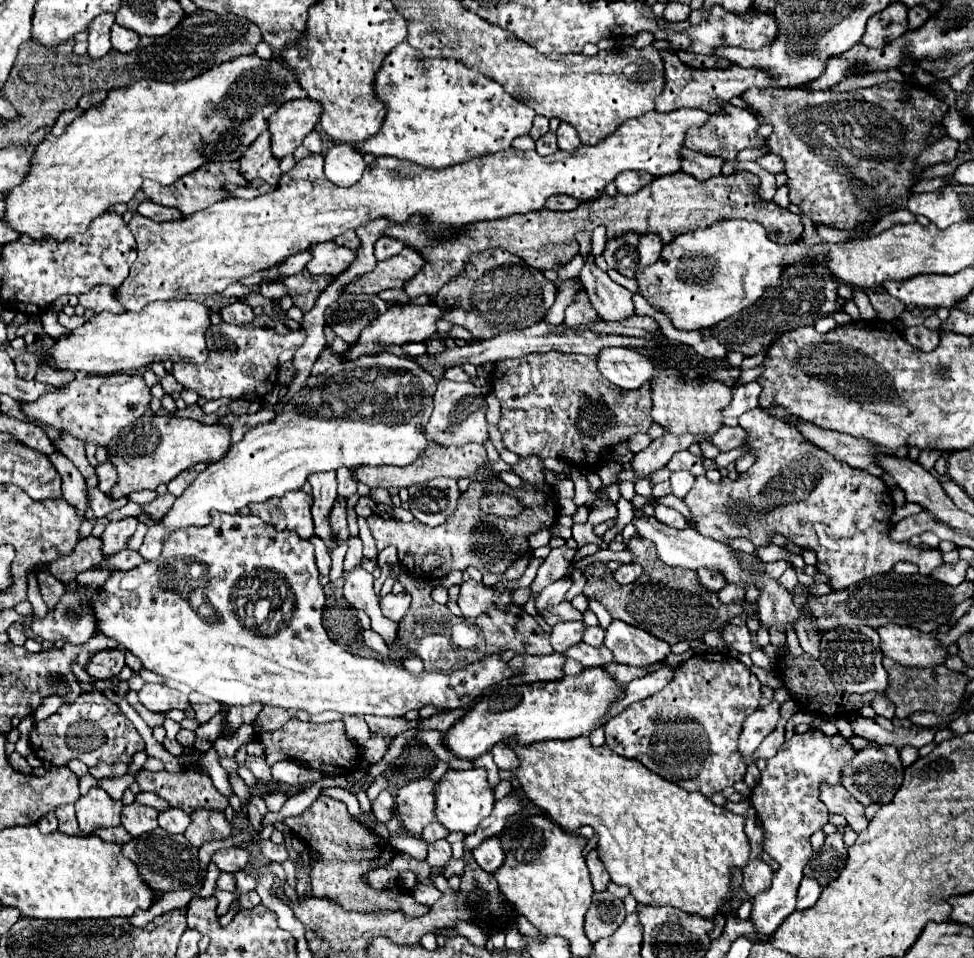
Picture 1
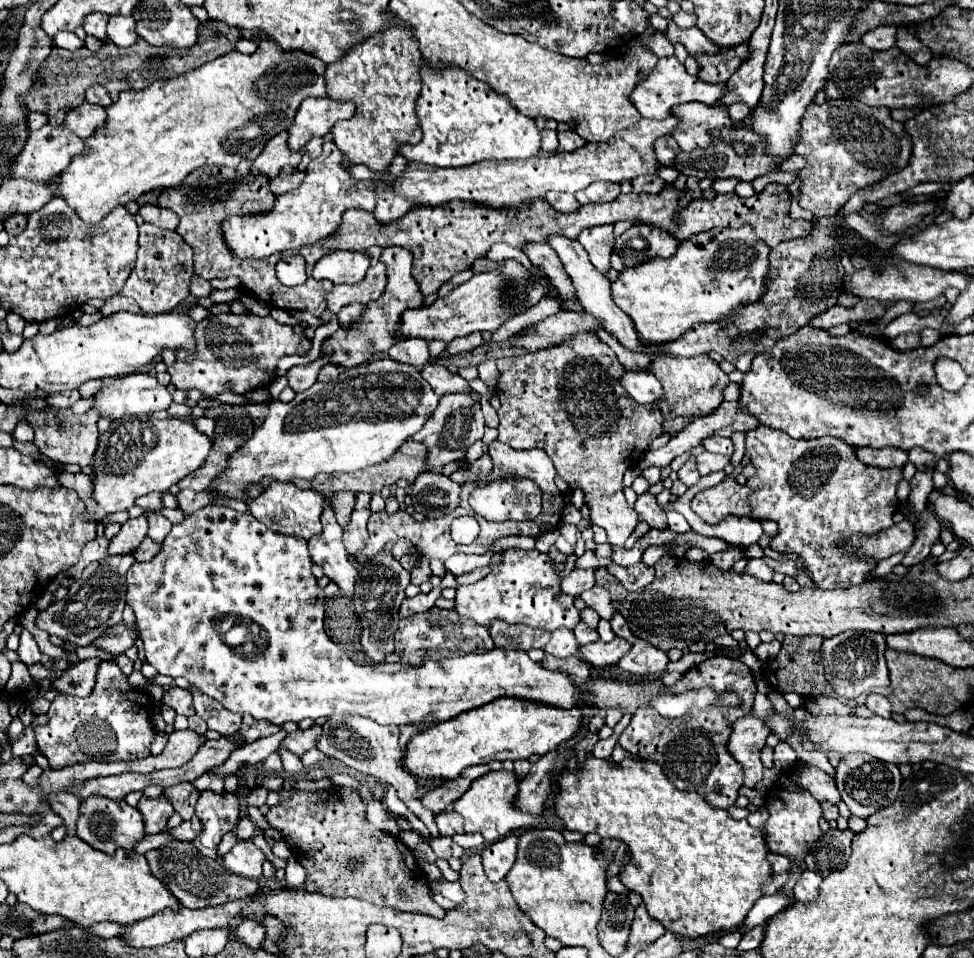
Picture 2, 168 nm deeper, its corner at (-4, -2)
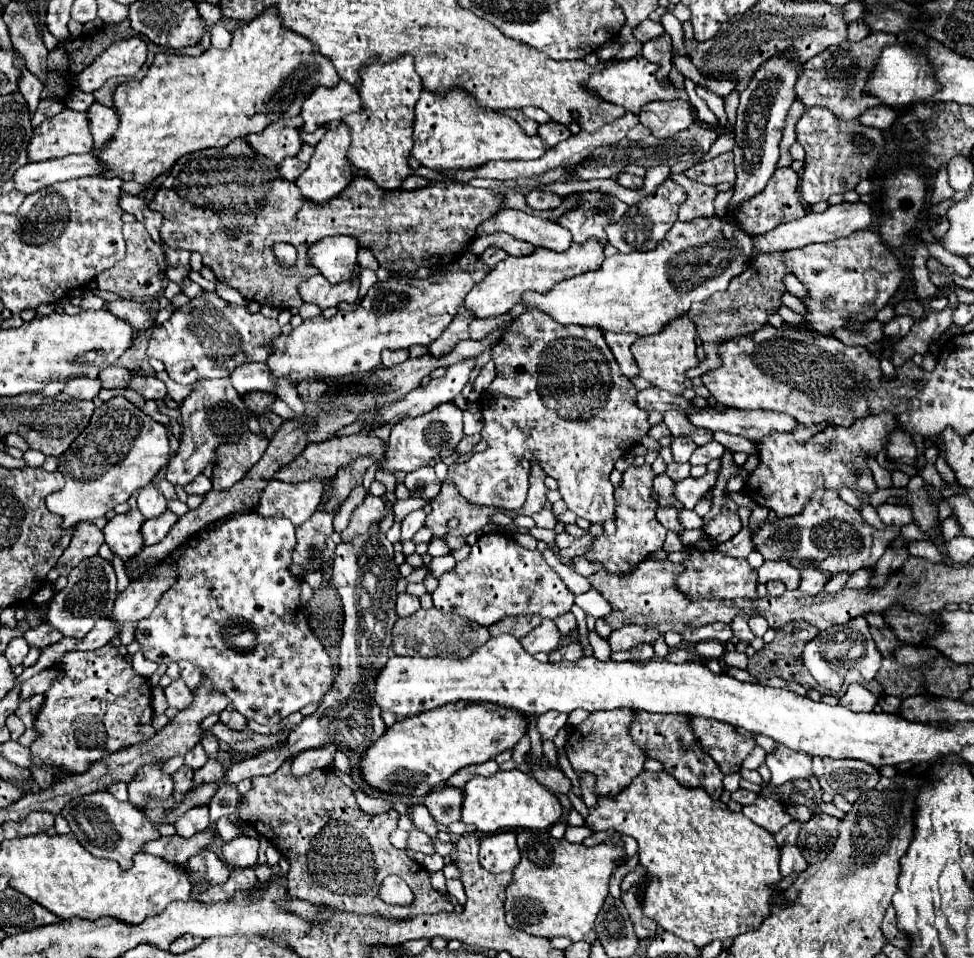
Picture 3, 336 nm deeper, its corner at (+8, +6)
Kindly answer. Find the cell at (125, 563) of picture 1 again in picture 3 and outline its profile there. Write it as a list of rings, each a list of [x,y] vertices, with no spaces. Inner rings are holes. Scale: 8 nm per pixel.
[[[165,510],[165,514],[161,514],[159,518],[151,518],[151,520],[145,520],[143,524],[143,540],[145,540],[145,546],[151,546],[151,544],[157,544],[163,540],[163,536],[171,530],[171,526],[179,520],[177,514],[173,514],[171,510]]]

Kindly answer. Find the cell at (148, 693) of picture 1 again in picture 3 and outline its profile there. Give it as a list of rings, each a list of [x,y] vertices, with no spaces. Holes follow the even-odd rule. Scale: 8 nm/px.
[[[175,680],[171,682],[167,688],[165,688],[165,696],[167,696],[167,702],[169,707],[183,710],[191,704],[193,700],[193,692],[185,686],[183,680]]]

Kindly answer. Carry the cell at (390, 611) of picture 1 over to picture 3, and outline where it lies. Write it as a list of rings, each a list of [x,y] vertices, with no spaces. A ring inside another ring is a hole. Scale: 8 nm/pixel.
[[[407,592],[397,596],[397,616],[405,618],[405,616],[411,616],[411,614],[415,614],[417,610],[419,610],[419,598],[415,598],[415,596],[409,596]]]

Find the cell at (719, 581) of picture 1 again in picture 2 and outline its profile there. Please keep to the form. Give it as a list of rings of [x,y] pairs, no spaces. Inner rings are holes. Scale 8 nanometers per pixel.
[[[731,544],[727,550],[709,556],[711,564],[713,564],[713,566],[719,566],[719,570],[723,570],[723,572],[731,572],[733,564],[735,564],[739,558],[741,558],[741,550],[739,550],[739,546],[733,546],[733,544]]]

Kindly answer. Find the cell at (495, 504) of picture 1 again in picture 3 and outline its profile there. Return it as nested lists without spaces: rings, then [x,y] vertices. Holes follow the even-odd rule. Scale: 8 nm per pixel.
[[[527,310],[513,320],[491,356],[495,360],[497,378],[491,382],[489,390],[481,394],[485,422],[481,438],[487,442],[487,450],[473,454],[461,466],[457,464],[453,480],[459,494],[473,504],[519,510],[527,496],[531,462],[537,462],[547,476],[559,482],[561,498],[579,518],[591,524],[603,524],[613,518],[615,498],[609,474],[615,462],[627,454],[631,446],[641,442],[651,426],[647,412],[635,402],[637,388],[621,374],[603,332],[599,328],[561,326],[539,310]]]

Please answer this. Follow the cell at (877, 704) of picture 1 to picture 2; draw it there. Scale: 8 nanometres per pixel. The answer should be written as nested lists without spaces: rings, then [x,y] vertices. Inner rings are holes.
[[[869,694],[867,698],[867,708],[871,712],[875,712],[877,716],[883,716],[883,718],[891,718],[891,704],[885,696],[879,696],[879,694]]]

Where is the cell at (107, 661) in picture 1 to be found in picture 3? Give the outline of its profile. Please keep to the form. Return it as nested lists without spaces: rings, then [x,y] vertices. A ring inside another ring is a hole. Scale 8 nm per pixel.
[[[43,670],[43,672],[35,674],[33,678],[25,680],[25,682],[21,684],[19,700],[21,700],[21,702],[27,702],[31,696],[35,696],[35,694],[43,694],[43,692],[51,686],[53,678],[55,678],[55,670]]]

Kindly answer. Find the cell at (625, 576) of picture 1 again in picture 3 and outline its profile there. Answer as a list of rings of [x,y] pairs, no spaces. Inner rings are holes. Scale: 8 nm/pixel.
[[[643,464],[639,468],[631,466],[629,470],[623,472],[621,484],[615,488],[615,522],[617,522],[617,532],[608,536],[602,534],[597,536],[591,544],[591,548],[585,552],[589,560],[599,560],[605,564],[609,572],[615,574],[625,574],[627,570],[635,568],[643,558],[647,558],[651,552],[661,550],[667,530],[657,522],[655,510],[657,502],[653,500],[653,478],[655,472],[649,464]]]

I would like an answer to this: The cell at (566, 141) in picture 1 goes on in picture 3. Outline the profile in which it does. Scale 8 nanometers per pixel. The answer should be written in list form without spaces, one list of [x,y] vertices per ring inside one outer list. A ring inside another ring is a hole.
[[[549,120],[547,124],[541,124],[539,130],[537,130],[537,134],[541,136],[541,140],[549,148],[557,146],[559,142],[563,142],[563,140],[567,140],[571,136],[571,132],[569,132],[569,128],[565,124],[559,124],[559,122],[553,122],[553,120]]]

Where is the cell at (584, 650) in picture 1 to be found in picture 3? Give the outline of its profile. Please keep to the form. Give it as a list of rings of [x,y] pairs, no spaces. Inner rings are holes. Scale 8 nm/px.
[[[623,626],[621,630],[613,630],[611,636],[609,636],[609,644],[611,644],[611,650],[613,652],[619,652],[619,650],[631,650],[639,644],[653,644],[657,638],[659,638],[659,630],[655,628],[647,628],[647,626]]]

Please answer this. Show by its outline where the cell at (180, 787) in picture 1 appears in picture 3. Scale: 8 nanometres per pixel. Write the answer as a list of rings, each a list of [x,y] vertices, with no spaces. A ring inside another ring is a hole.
[[[181,766],[175,774],[173,774],[173,782],[175,782],[175,798],[181,798],[191,786],[193,786],[193,770],[189,766]]]

